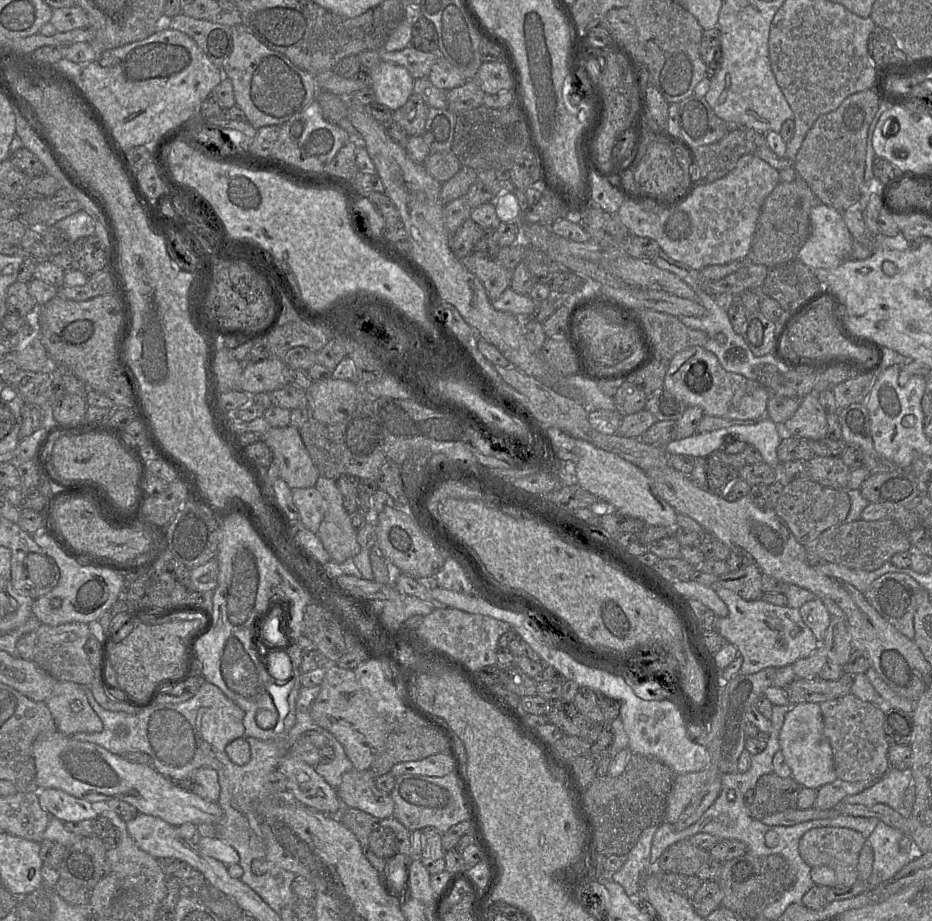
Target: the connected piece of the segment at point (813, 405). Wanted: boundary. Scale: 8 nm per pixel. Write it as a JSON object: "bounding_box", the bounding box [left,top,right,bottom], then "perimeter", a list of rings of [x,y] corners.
{"bounding_box":[785,393,828,440],"perimeter":[[[810,393],[800,400],[795,414],[785,422],[786,435],[808,440],[821,440],[828,435],[827,413],[817,395]]]}

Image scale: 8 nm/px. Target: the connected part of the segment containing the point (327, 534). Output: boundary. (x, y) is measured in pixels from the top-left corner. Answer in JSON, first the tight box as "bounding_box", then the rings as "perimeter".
{"bounding_box":[314,476,361,564],"perimeter":[[[320,476],[314,487],[326,502],[326,511],[316,534],[331,561],[341,564],[354,558],[361,550],[356,538],[357,530],[343,506],[335,479]]]}

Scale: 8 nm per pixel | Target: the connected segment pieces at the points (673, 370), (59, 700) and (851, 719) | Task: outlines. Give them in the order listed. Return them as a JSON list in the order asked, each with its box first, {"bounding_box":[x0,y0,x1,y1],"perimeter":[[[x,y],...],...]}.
[{"bounding_box":[663,346,768,420],"perimeter":[[[701,346],[684,349],[670,360],[663,388],[688,407],[700,407],[704,415],[732,420],[762,419],[766,416],[768,389],[757,381],[726,371],[716,355]]]},{"bounding_box":[45,681,103,736],"perimeter":[[[58,681],[45,703],[58,731],[65,736],[103,730],[103,722],[91,707],[85,687],[80,684]]]},{"bounding_box":[819,693,891,782],"perimeter":[[[851,693],[819,705],[837,778],[849,782],[879,780],[891,767],[888,759],[890,744],[883,729],[884,712],[872,702],[863,701]]]}]

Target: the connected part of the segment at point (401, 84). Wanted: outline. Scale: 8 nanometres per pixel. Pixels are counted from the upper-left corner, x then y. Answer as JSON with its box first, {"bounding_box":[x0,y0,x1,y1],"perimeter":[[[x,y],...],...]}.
{"bounding_box":[371,61,414,111],"perimeter":[[[380,61],[371,69],[371,88],[375,101],[396,111],[401,108],[413,94],[414,80],[403,66]]]}

